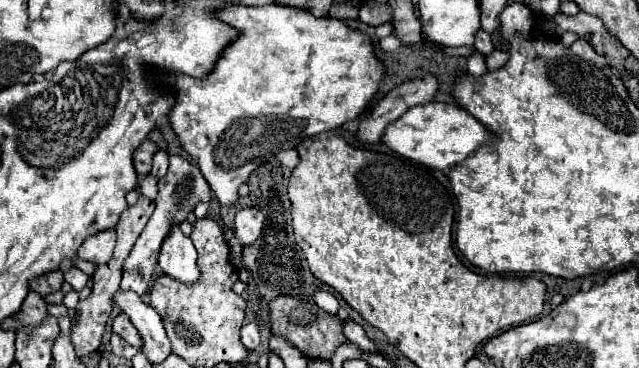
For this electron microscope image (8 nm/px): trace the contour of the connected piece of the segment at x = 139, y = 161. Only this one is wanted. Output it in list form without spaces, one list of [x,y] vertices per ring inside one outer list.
[[[144,140],[142,146],[138,146],[138,150],[134,150],[134,170],[138,174],[138,178],[144,178],[150,168],[152,168],[152,156],[156,152],[156,144],[150,140]]]

